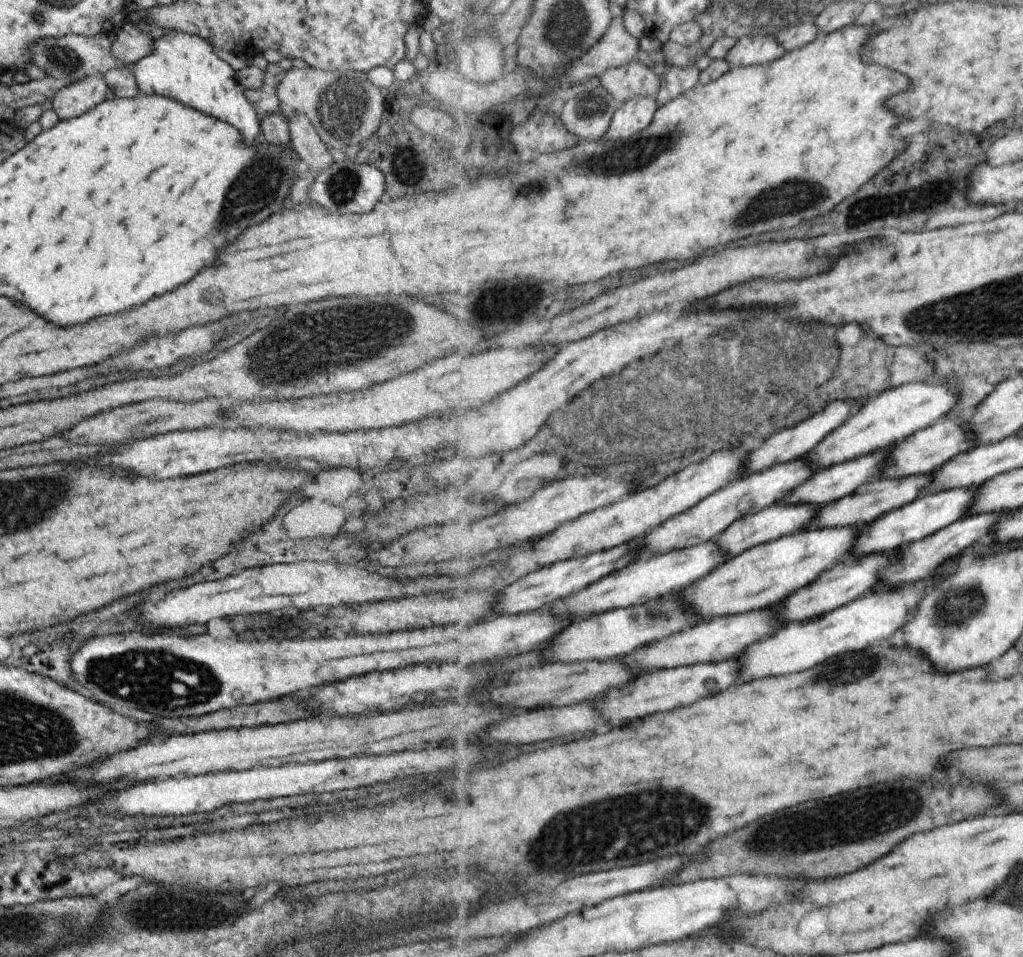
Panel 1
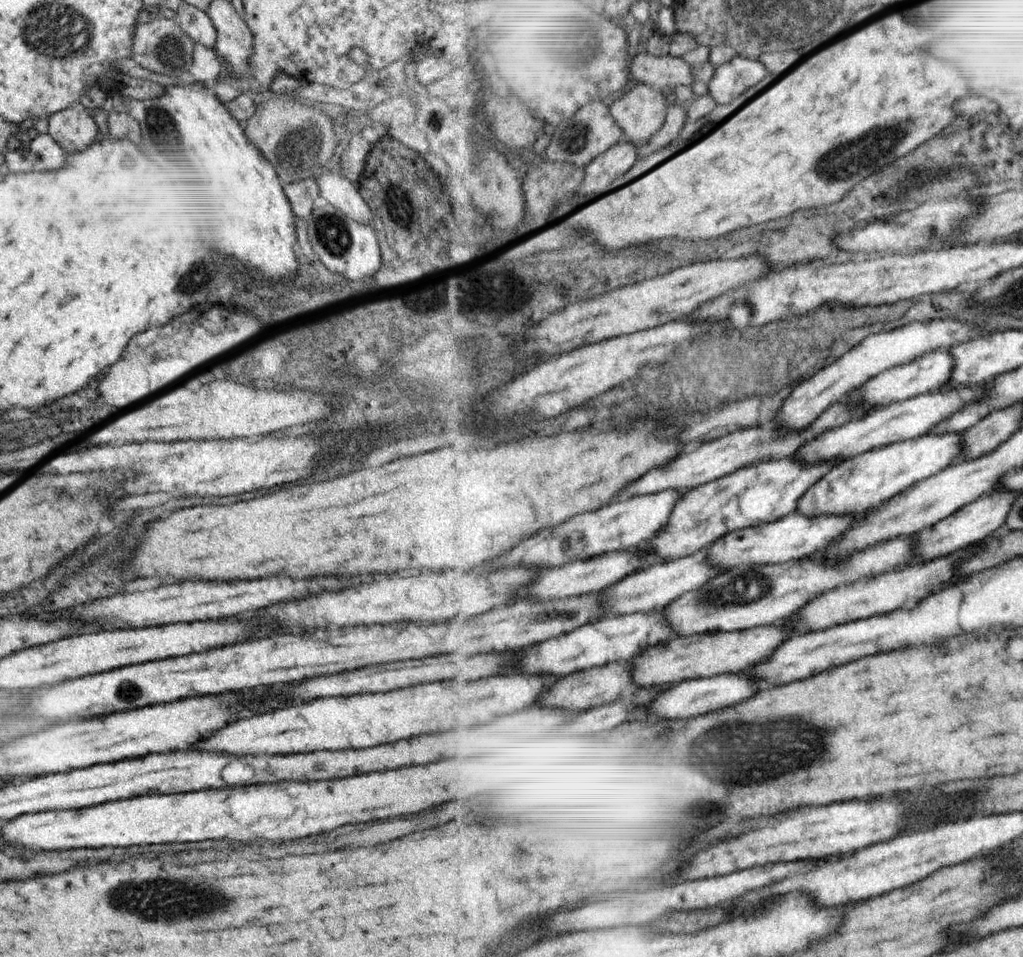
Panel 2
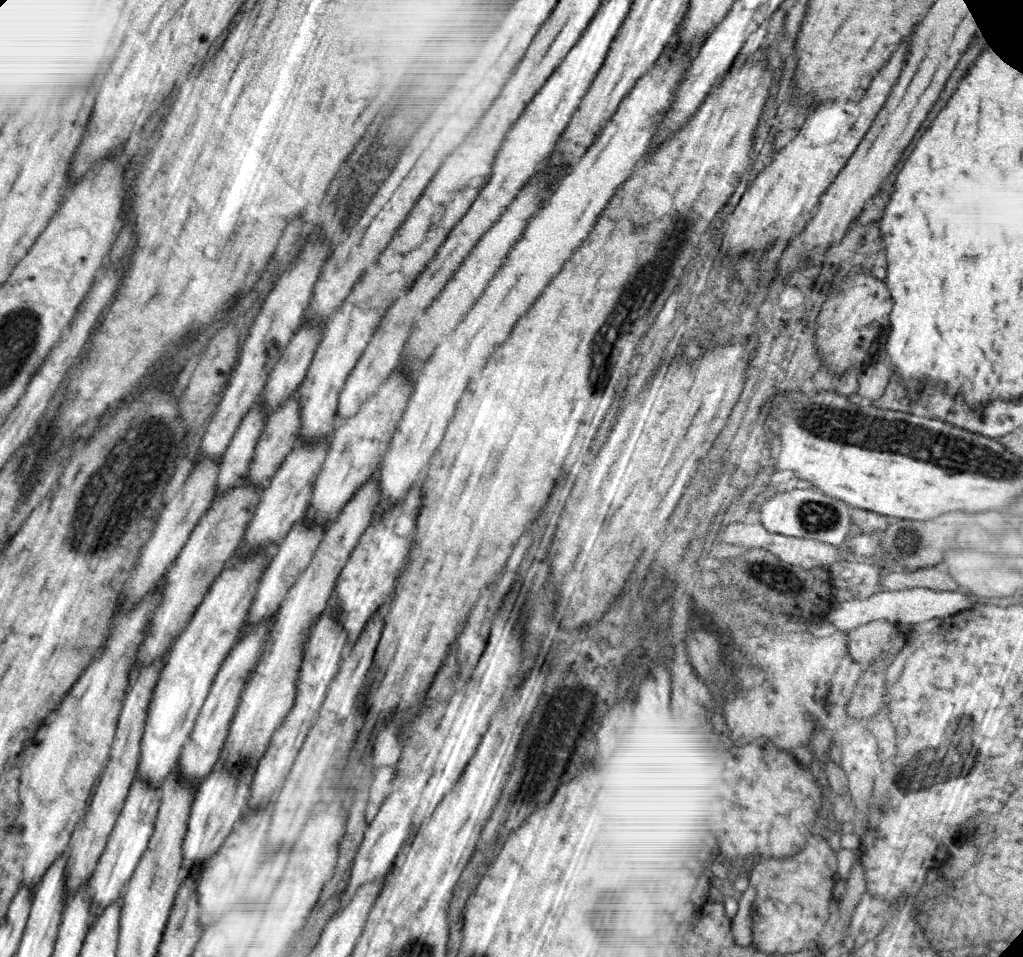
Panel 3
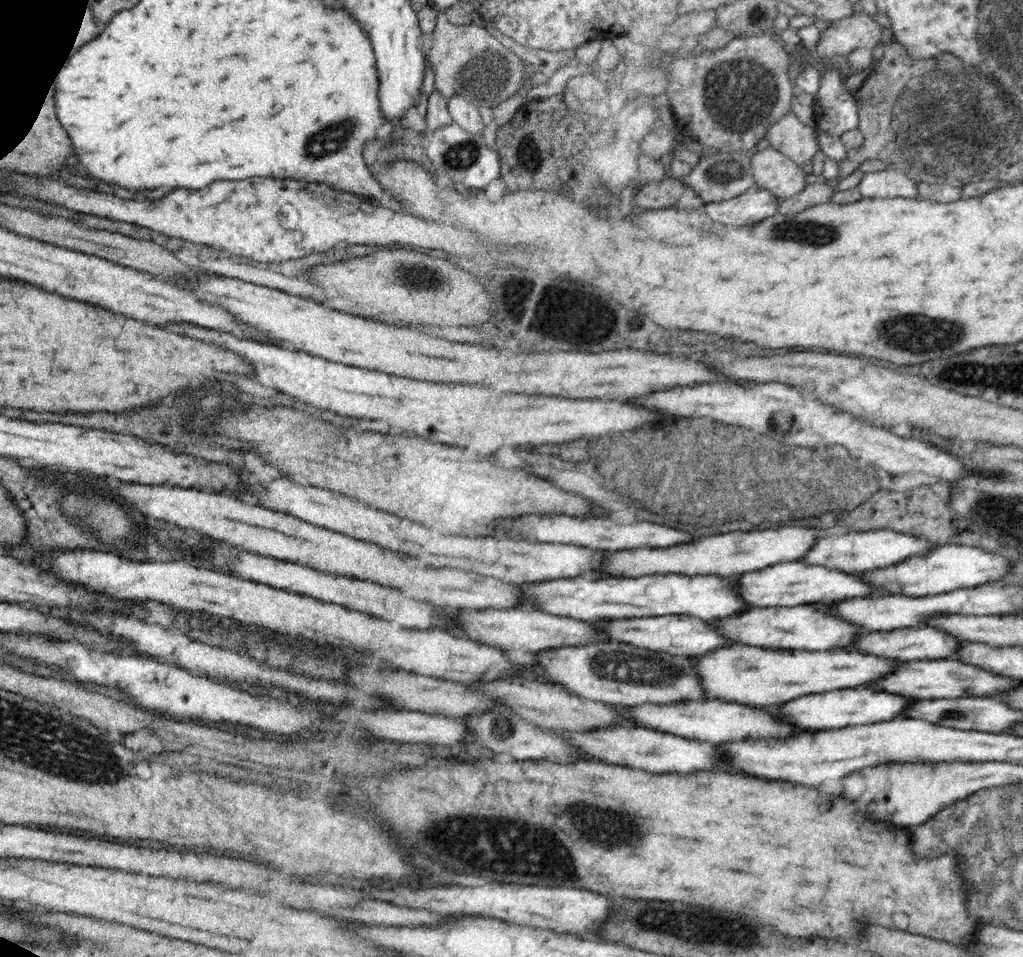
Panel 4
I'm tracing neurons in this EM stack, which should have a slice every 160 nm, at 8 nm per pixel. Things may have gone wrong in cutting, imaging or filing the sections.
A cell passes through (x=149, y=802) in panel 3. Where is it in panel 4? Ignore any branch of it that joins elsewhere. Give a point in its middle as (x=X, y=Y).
(x=866, y=706)

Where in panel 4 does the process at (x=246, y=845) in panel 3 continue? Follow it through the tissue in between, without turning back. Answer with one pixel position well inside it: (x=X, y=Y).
(x=796, y=583)

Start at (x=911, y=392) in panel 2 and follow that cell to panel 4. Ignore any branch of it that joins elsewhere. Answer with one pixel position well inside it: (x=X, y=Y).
(x=847, y=553)

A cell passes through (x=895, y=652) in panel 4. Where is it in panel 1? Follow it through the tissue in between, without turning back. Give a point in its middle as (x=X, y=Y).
(x=879, y=497)

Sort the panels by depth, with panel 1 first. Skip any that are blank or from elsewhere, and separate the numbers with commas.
1, 4, 2, 3

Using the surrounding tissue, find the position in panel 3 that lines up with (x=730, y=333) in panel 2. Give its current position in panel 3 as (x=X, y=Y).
(x=451, y=733)

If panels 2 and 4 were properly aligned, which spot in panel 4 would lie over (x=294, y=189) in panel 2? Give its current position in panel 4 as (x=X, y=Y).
(x=427, y=114)

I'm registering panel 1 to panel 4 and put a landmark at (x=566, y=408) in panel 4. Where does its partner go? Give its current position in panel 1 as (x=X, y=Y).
(x=533, y=392)

